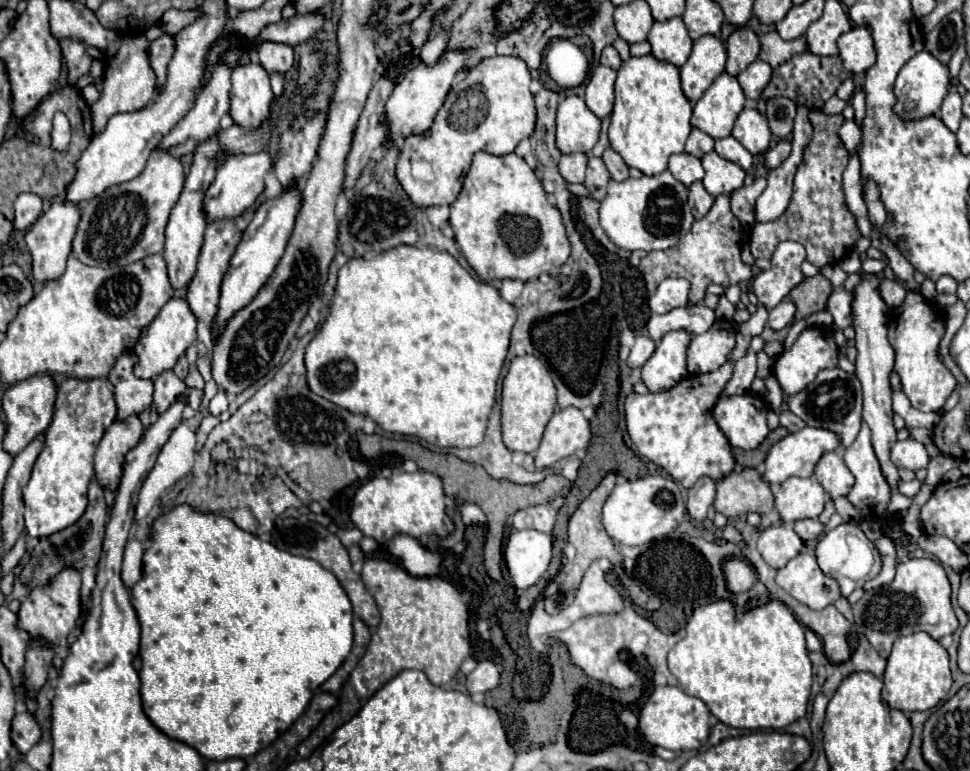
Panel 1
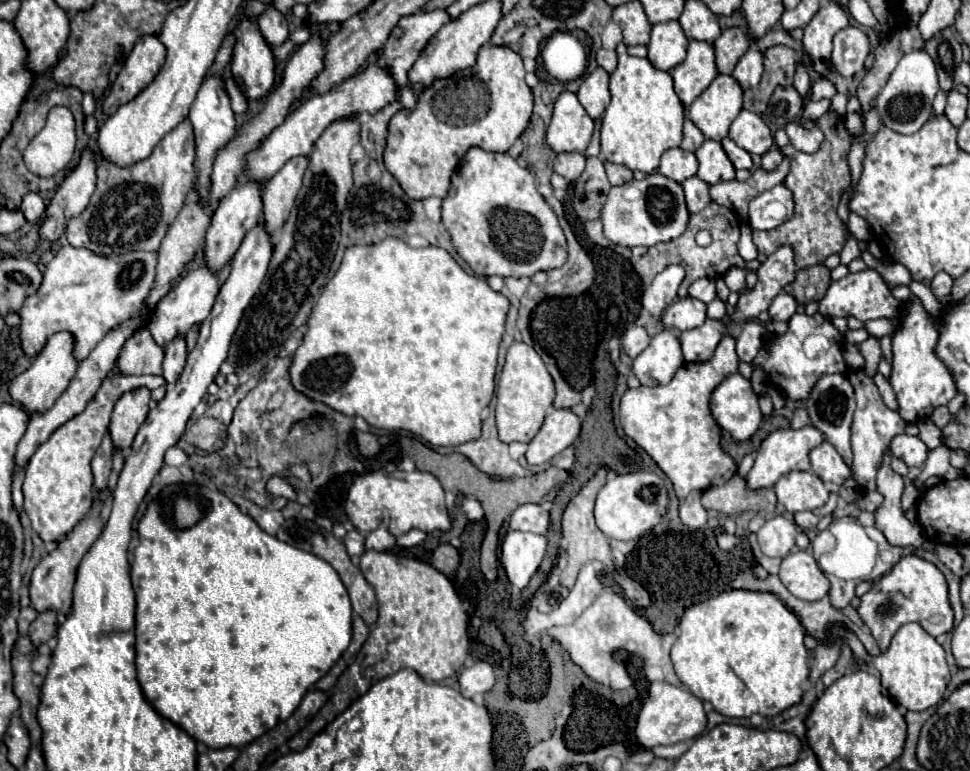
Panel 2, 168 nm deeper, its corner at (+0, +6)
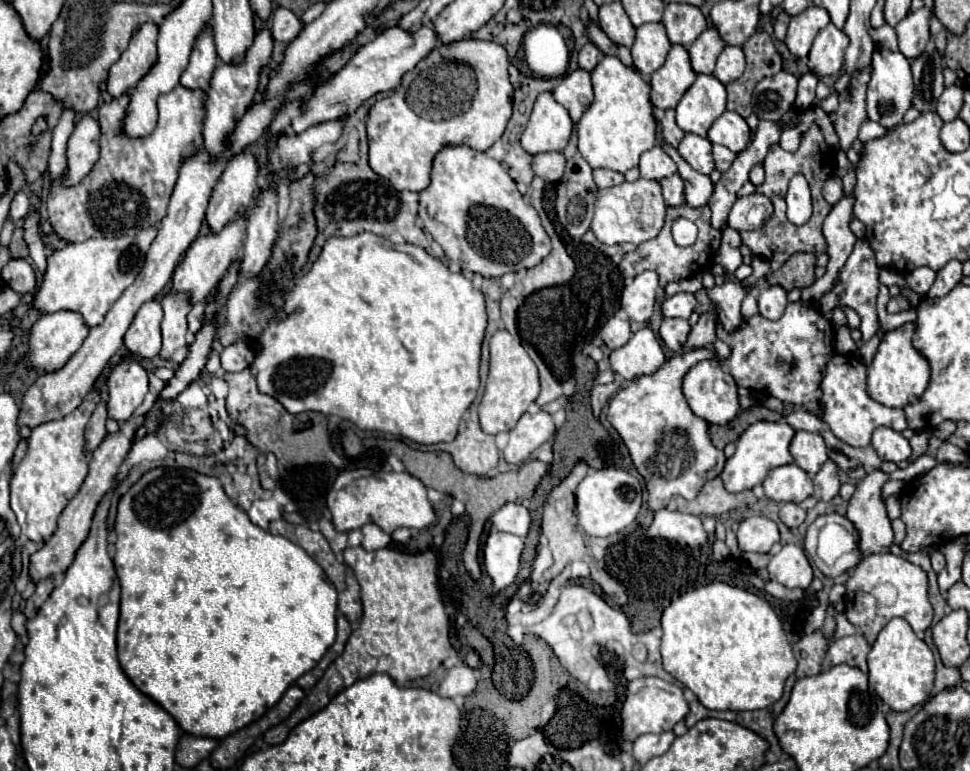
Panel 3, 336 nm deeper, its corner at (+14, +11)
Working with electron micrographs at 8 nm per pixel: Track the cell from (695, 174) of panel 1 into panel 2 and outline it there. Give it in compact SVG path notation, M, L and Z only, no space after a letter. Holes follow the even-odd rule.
M678 147L674 149L668 149L662 159L660 159L660 167L658 171L676 181L676 183L682 183L684 179L688 177L694 177L696 171L698 171L698 163L696 163L696 155L694 153L688 153L688 151L682 151Z

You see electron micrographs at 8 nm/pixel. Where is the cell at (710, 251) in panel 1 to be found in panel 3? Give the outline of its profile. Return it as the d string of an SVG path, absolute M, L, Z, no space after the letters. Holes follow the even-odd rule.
M674 206L674 208L668 208L666 212L666 224L664 228L660 230L660 234L648 242L642 242L638 244L638 248L630 254L624 254L622 262L620 262L620 268L624 272L624 276L638 276L640 272L644 270L654 270L660 274L660 286L664 288L668 282L676 282L676 280L682 280L682 278L688 278L688 276L698 276L698 274L704 274L710 264L712 264L712 258L716 256L716 252L720 250L720 240L722 240L722 230L716 230L712 228L710 224L710 206L698 206L698 208L692 208L692 206ZM674 218L688 218L692 220L696 226L698 226L698 240L694 246L676 246L674 238L672 238L672 222Z

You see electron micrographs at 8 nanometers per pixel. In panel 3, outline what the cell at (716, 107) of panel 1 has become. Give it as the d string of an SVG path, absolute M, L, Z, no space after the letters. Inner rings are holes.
M700 74L696 78L696 82L686 90L686 94L682 96L682 100L676 106L676 124L690 134L698 134L698 136L706 136L710 126L714 124L714 120L726 110L726 88L724 84L714 78L712 74Z

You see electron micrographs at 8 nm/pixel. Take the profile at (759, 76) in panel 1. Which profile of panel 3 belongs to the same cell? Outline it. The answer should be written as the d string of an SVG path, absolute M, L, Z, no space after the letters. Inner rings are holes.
M726 46L718 56L714 76L722 84L728 84L728 82L738 80L744 74L744 68L746 68L746 60L744 60L742 48L740 46Z

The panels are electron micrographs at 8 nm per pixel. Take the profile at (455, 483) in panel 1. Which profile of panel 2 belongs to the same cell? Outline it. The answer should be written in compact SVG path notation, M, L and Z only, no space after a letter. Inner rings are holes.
M410 437L410 459L416 463L416 467L420 471L432 473L444 487L444 491L452 491L454 495L458 495L458 491L468 497L474 495L474 499L478 499L484 507L486 513L486 521L488 521L488 529L482 541L482 549L480 549L480 569L484 573L484 577L488 581L496 579L496 567L498 567L498 557L496 557L496 547L498 547L498 531L504 523L504 519L522 503L542 503L544 497L554 489L560 487L560 483L564 483L568 479L568 473L564 469L558 467L548 467L542 473L530 475L530 477L516 477L516 479L492 479L488 475L484 475L482 471L476 471L476 467L472 467L472 463L468 459L464 459L464 455L460 453L452 453L452 455L440 455L432 449L428 449L426 445L422 445L418 439Z

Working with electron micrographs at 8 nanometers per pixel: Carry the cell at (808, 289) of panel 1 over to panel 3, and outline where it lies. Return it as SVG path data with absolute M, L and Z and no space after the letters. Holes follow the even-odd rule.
M802 252L792 254L776 272L772 272L772 276L784 290L792 290L794 288L792 282L796 282L796 286L800 288L806 288L816 280L814 268L816 268L816 256Z

